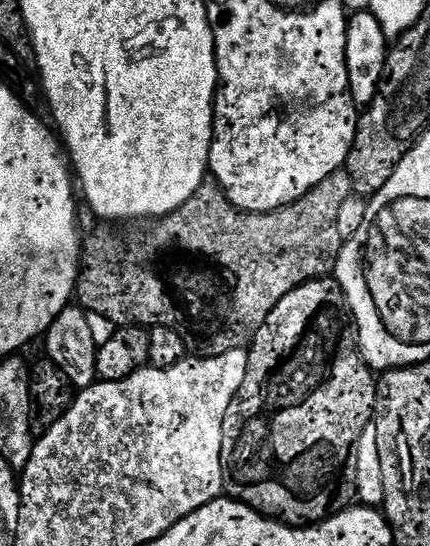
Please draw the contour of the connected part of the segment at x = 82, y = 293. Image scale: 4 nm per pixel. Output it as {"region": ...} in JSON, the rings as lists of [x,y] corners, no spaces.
{"region":[[[342,168],[331,172],[331,176],[327,176],[327,180],[319,180],[319,184],[315,184],[315,188],[311,188],[299,200],[281,206],[278,210],[268,210],[265,214],[252,214],[250,210],[240,210],[238,206],[231,204],[231,200],[216,182],[206,180],[195,192],[195,196],[191,196],[191,200],[187,200],[187,204],[175,208],[175,212],[166,214],[165,217],[146,225],[149,227],[138,238],[133,238],[130,242],[124,242],[113,231],[116,229],[109,224],[97,224],[101,226],[95,227],[89,235],[86,233],[81,243],[81,274],[77,278],[76,301],[86,311],[93,311],[109,318],[117,328],[135,325],[146,328],[154,326],[175,328],[175,332],[179,332],[179,336],[183,336],[186,351],[193,356],[214,358],[216,354],[226,354],[232,350],[248,347],[252,343],[253,337],[259,332],[261,325],[267,320],[267,316],[275,308],[275,304],[279,304],[279,300],[283,300],[283,296],[287,296],[287,292],[299,288],[305,282],[313,282],[317,278],[332,275],[336,271],[337,257],[341,255],[343,245],[343,239],[339,236],[339,207],[351,197],[354,197],[351,176],[348,170]]]}

